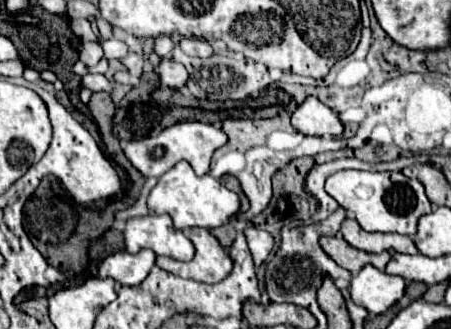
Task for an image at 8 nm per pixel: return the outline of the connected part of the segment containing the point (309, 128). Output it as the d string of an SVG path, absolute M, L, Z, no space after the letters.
M307 96L291 116L291 124L301 134L311 136L339 136L343 132L343 124L339 116L325 104L321 104L315 96Z

